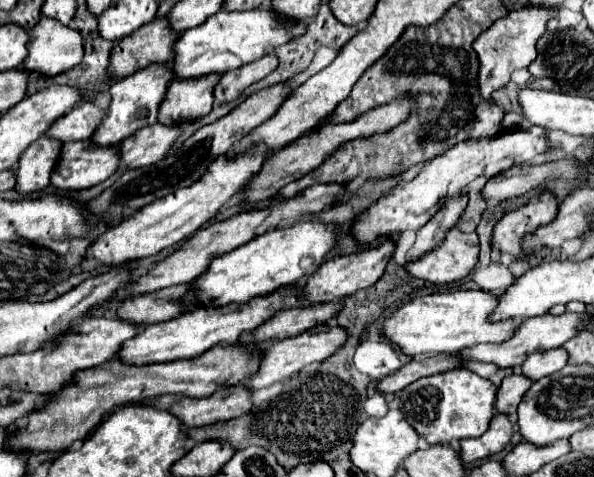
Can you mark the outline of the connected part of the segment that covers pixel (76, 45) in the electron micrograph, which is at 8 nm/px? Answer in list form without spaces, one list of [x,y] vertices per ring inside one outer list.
[[[43,16],[29,36],[29,56],[23,62],[27,70],[59,74],[83,60],[83,36],[59,20]]]

